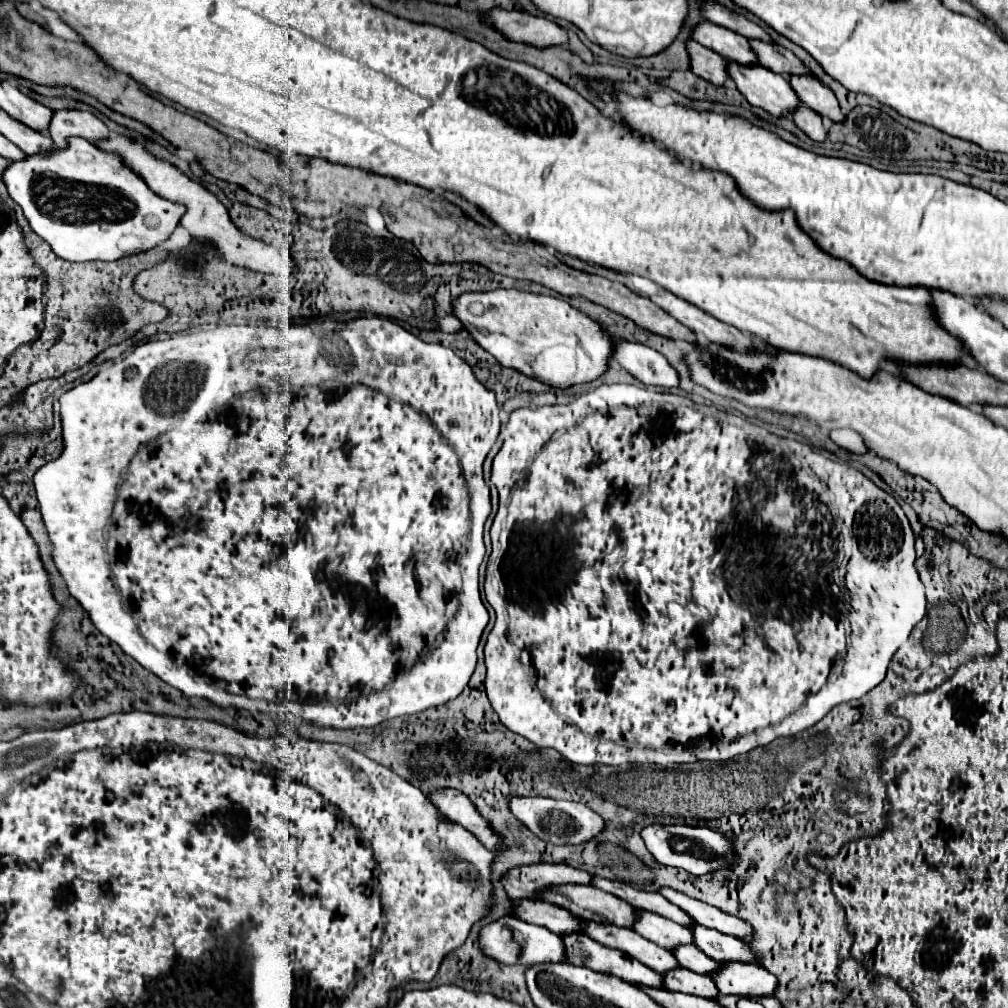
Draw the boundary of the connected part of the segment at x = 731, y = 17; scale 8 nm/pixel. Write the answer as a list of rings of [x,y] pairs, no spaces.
[[[704,1],[702,11],[704,11],[704,17],[708,21],[712,21],[712,23],[716,23],[720,27],[726,27],[726,29],[730,29],[730,31],[734,31],[734,33],[738,33],[738,35],[742,35],[746,39],[758,39],[758,41],[764,41],[764,43],[774,43],[770,39],[770,35],[760,25],[748,21],[744,15],[734,13],[734,11],[726,9],[726,7],[718,5],[718,3]]]

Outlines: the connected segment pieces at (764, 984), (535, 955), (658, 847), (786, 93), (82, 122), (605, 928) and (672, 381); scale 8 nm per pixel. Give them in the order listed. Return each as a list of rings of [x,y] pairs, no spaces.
[[[728,961],[712,979],[722,995],[772,997],[776,993],[776,977],[758,965]]]
[[[504,917],[500,923],[506,923],[516,939],[524,945],[520,963],[522,965],[536,965],[540,961],[566,961],[566,949],[558,935],[550,933],[540,925],[530,925],[516,917]]]
[[[654,823],[642,829],[642,839],[648,851],[660,865],[684,869],[690,875],[708,875],[712,871],[728,869],[734,863],[734,843],[710,827],[692,825],[662,825]]]
[[[730,61],[728,75],[752,107],[760,107],[774,117],[786,117],[800,105],[800,99],[788,79],[764,69],[762,65],[744,67]]]
[[[56,111],[52,125],[50,125],[50,137],[56,143],[56,147],[66,149],[68,137],[82,137],[90,143],[96,143],[100,139],[108,139],[110,131],[108,127],[92,113],[88,111]]]
[[[586,921],[586,933],[600,945],[610,947],[610,949],[620,949],[622,953],[628,953],[630,957],[648,965],[650,969],[656,969],[656,973],[660,973],[660,975],[680,967],[676,957],[670,951],[660,949],[658,945],[652,945],[648,939],[640,937],[632,929]]]
[[[616,339],[612,359],[644,385],[666,387],[666,389],[680,385],[678,371],[666,361],[664,355],[646,345]]]

